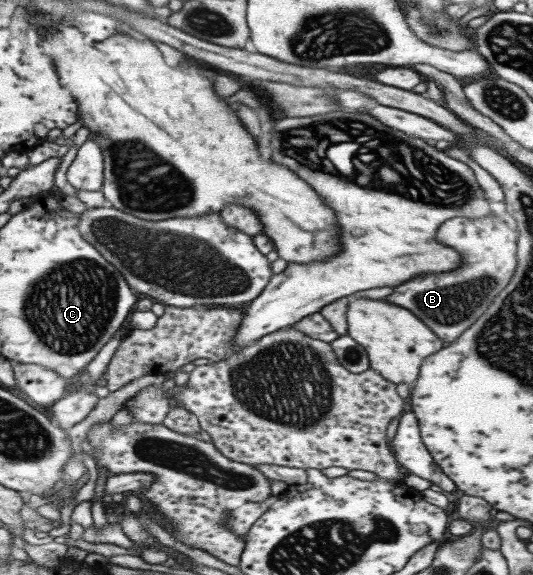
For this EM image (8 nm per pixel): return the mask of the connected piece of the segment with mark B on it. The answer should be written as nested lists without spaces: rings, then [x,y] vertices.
[[[494,214],[478,219],[452,217],[442,227],[438,227],[436,235],[440,243],[452,249],[458,247],[462,265],[446,273],[408,279],[408,283],[392,287],[392,293],[383,297],[383,300],[416,315],[442,341],[454,341],[464,329],[468,329],[476,321],[476,317],[484,313],[484,309],[514,273],[517,233],[508,227],[505,220]]]

